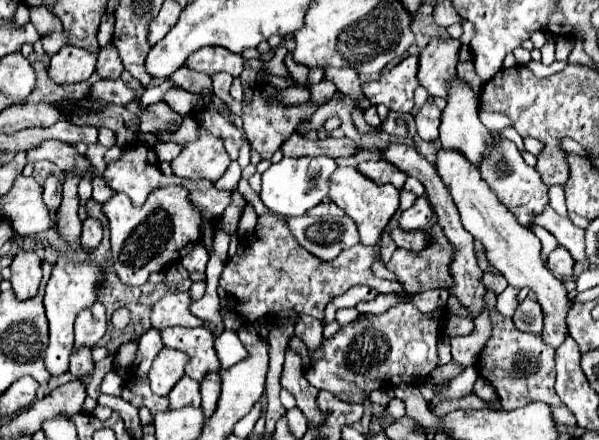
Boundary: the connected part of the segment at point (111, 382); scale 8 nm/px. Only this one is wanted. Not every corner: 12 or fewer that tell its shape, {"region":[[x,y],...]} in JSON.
{"region":[[115,371],[107,373],[101,393],[119,397],[123,381]]}

